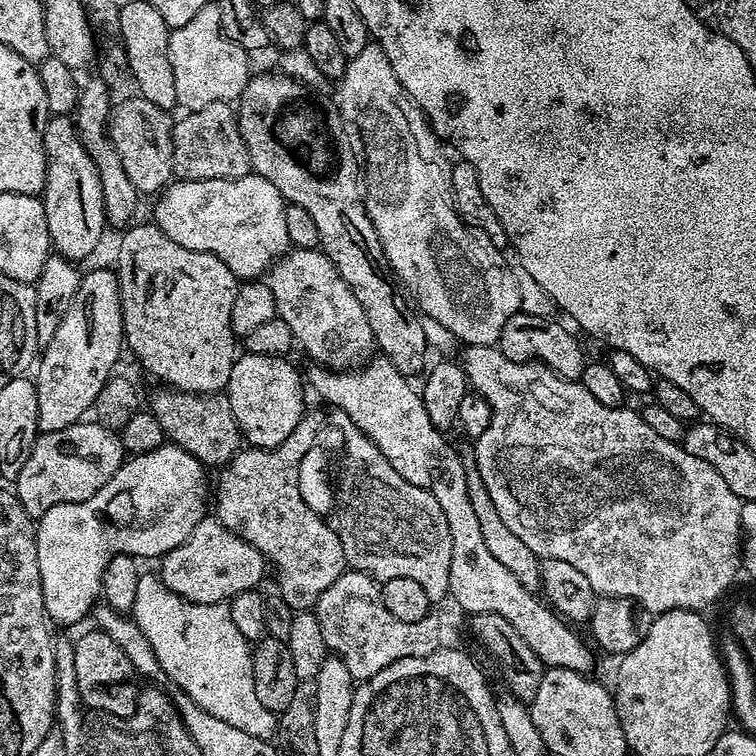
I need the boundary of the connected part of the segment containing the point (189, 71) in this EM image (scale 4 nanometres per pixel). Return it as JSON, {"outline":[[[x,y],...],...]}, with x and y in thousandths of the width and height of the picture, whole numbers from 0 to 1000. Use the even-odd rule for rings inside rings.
{"outline":[[[271,3],[267,13],[262,13],[262,19],[257,19],[246,34],[226,38],[222,70],[225,87],[230,93],[230,120],[235,123],[233,136],[249,148],[267,146],[267,140],[283,140],[283,135],[307,138],[316,134],[329,108],[329,70],[296,42],[290,4]]]}

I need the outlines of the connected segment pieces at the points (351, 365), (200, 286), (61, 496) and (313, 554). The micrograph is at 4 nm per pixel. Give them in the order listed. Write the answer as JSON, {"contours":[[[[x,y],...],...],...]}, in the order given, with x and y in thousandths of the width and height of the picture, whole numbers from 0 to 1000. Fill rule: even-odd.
{"contours":[[[[423,328],[377,333],[356,358],[353,376],[362,388],[366,419],[384,431],[388,451],[402,459],[413,479],[440,489],[466,489],[488,475],[495,451],[484,410]]],[[[180,294],[165,307],[151,358],[159,370],[168,464],[175,464],[187,484],[224,515],[295,520],[315,470],[315,447],[304,431],[304,415],[319,372],[294,341],[225,320],[205,294]]],[[[107,558],[87,563],[87,569],[71,569],[70,571],[53,571],[45,585],[45,595],[40,595],[40,606],[34,606],[34,616],[21,628],[19,649],[29,664],[34,680],[50,685],[66,675],[66,669],[82,669],[87,664],[114,664],[114,659],[124,659],[146,632],[163,616],[167,599],[164,587],[157,575],[147,566],[139,566],[131,558]]],[[[403,544],[378,585],[361,593],[319,591],[290,620],[291,636],[283,640],[286,687],[365,750],[368,787],[390,811],[417,806],[426,786],[458,755],[447,706],[427,681],[405,669],[394,651],[396,612],[407,595],[419,591],[418,575],[427,561],[431,550],[426,546]]]]}

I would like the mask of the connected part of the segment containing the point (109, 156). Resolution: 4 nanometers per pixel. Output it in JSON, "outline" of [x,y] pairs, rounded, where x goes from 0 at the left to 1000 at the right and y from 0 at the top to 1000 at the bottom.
{"outline":[[[131,103],[116,107],[112,104],[106,112],[106,128],[98,149],[98,160],[102,173],[106,176],[106,185],[111,189],[119,209],[123,210],[130,225],[130,234],[134,235],[138,282],[143,296],[169,299],[177,291],[175,284],[180,280],[183,255],[177,241],[172,241],[172,235],[167,235],[167,224],[161,220],[161,209],[156,209],[156,198],[151,198],[148,185],[143,180],[143,160],[149,142],[147,127],[136,108]]]}

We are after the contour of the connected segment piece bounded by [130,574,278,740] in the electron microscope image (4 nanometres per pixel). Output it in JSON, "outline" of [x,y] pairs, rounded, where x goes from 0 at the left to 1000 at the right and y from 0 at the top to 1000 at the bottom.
{"outline":[[[190,759],[183,770],[183,791],[177,791],[172,815],[180,821],[183,833],[193,839],[193,849],[198,849],[204,860],[213,890],[218,896],[224,894],[234,905],[231,909],[237,914],[243,915],[262,934],[267,934],[272,944],[283,944],[283,950],[294,950],[294,955],[310,960],[310,966],[325,966],[325,971],[336,971],[348,979],[360,979],[366,972],[366,943],[352,939],[352,934],[341,929],[341,918],[336,918],[335,853],[310,828],[300,798],[251,799],[218,775],[210,761]]]}

